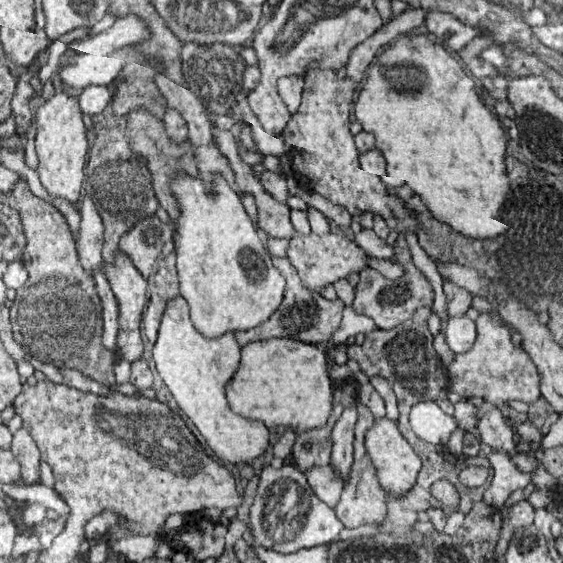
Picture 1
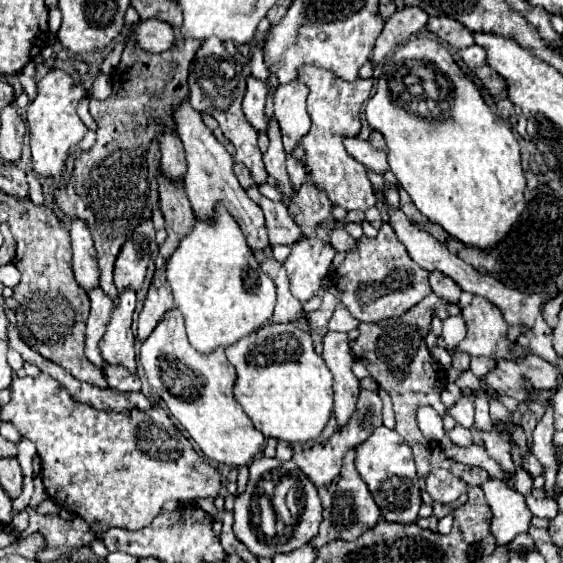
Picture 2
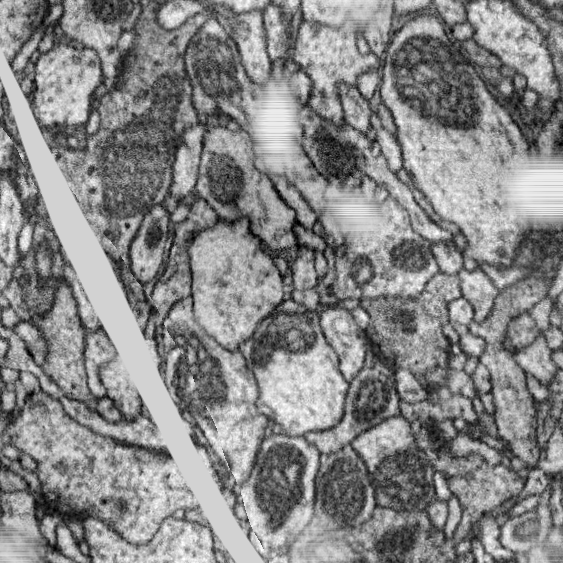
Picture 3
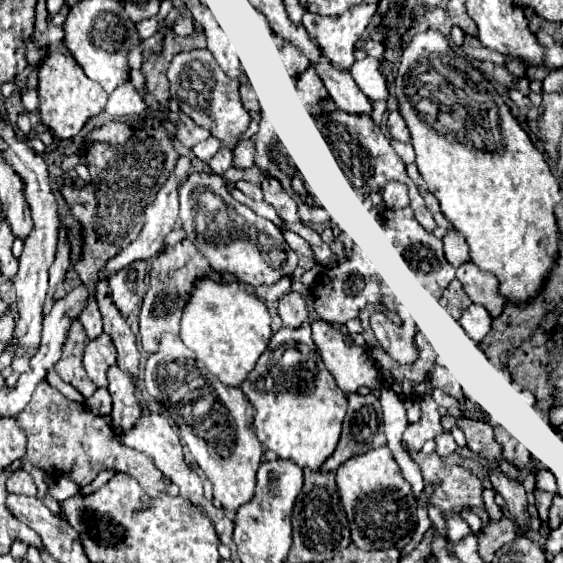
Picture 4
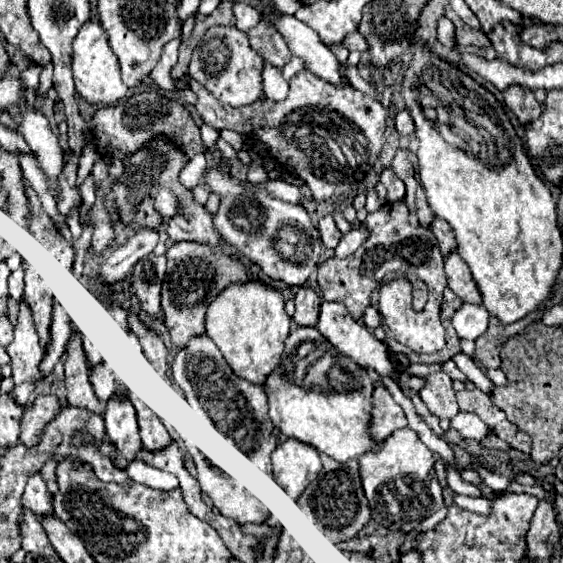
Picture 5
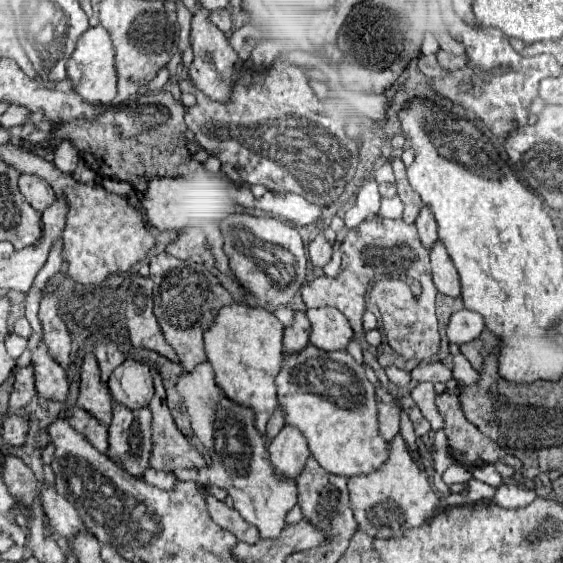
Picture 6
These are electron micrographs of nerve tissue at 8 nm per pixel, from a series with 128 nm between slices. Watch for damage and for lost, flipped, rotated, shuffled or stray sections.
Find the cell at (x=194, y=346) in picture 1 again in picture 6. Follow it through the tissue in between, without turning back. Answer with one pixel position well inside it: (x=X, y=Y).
(x=239, y=459)

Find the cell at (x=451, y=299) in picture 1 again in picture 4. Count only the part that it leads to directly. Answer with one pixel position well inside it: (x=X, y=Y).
(x=456, y=250)

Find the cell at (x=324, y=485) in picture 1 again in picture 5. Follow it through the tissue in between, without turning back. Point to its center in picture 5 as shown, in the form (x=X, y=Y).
(x=389, y=418)

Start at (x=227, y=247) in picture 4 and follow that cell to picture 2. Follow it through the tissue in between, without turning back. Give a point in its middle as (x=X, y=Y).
(x=211, y=180)

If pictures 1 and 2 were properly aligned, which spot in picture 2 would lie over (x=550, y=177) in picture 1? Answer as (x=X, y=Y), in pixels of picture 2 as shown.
(x=559, y=181)

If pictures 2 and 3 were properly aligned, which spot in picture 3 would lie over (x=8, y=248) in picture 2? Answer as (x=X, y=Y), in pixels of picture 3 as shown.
(x=3, y=268)

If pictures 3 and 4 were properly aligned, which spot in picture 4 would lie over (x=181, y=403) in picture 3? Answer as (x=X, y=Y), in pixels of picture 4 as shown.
(x=156, y=402)

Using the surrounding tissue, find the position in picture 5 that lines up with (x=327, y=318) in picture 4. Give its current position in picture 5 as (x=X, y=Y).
(x=339, y=306)

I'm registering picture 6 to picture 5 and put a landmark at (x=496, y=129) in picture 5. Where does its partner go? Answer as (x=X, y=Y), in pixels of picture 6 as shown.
(x=484, y=142)

